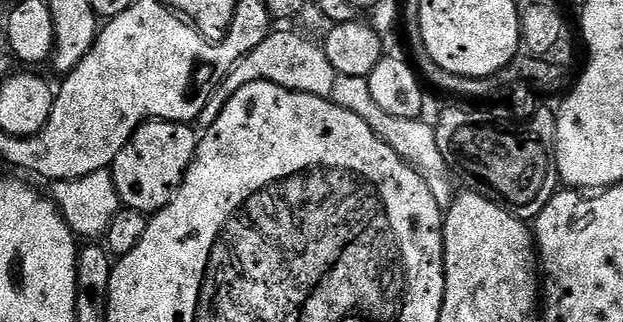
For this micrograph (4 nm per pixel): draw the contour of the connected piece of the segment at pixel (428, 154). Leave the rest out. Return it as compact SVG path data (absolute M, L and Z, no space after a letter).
M338 74L335 83L333 83L330 99L342 109L347 109L350 113L361 118L397 155L420 173L440 207L450 207L455 197L455 189L453 190L451 182L453 174L441 156L440 147L437 146L435 129L429 122L427 124L422 119L393 118L391 115L385 114L385 110L382 110L381 106L378 106L374 101L366 77L363 76Z

